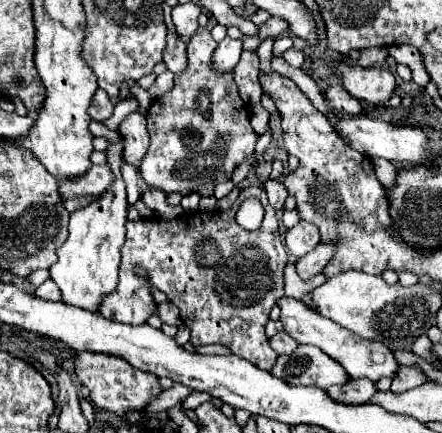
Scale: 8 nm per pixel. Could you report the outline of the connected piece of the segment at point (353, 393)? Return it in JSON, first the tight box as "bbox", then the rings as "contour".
{"bbox":[327,379,377,405],"contour":[[[349,379],[343,385],[335,385],[327,389],[327,393],[339,403],[359,405],[359,403],[369,403],[369,399],[377,393],[377,387],[369,379]]]}

